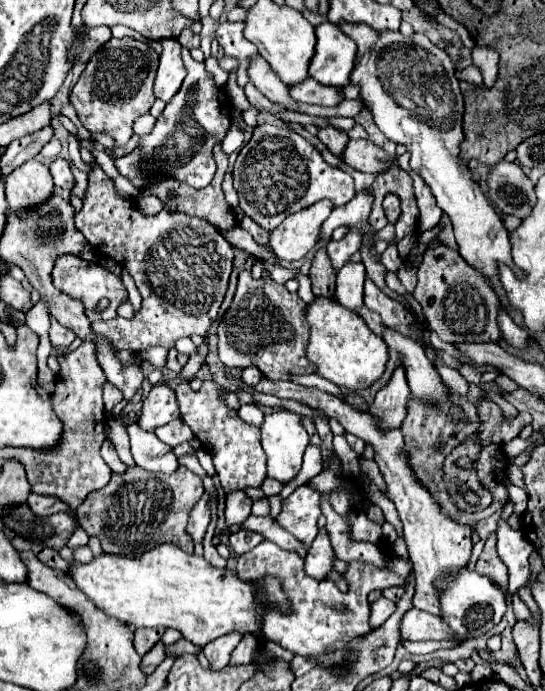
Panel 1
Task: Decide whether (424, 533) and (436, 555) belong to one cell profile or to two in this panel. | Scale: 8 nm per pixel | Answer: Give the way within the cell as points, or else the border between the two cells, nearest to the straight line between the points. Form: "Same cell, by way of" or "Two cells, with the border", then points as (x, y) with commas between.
Same cell, by way of (427, 546)

